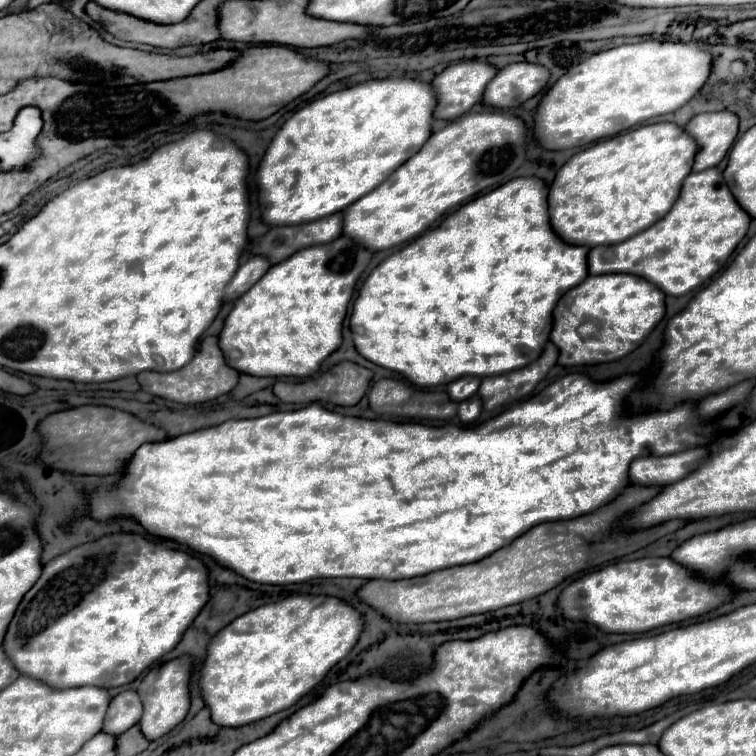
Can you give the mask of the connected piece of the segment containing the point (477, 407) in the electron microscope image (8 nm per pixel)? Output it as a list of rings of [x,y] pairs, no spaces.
[[[472,396],[470,400],[460,402],[458,418],[460,418],[460,422],[464,422],[464,424],[472,424],[472,422],[478,420],[480,412],[482,412],[482,398],[480,398],[480,396]]]

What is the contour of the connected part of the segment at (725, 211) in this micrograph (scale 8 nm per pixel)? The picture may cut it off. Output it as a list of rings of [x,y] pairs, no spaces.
[[[708,168],[692,172],[682,186],[672,210],[648,230],[608,246],[594,246],[588,254],[590,274],[630,272],[660,286],[664,294],[682,296],[716,274],[746,236],[752,218],[732,196],[722,170]]]

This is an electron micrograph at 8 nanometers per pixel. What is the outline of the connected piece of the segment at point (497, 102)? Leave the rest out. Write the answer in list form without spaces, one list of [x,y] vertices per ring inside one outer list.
[[[518,62],[504,66],[488,84],[482,100],[494,108],[514,108],[540,94],[550,80],[550,70],[542,64]]]

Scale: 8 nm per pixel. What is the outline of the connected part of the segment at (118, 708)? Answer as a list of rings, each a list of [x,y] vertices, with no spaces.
[[[136,690],[120,692],[110,702],[110,708],[106,712],[106,720],[104,720],[102,730],[118,736],[118,734],[126,732],[128,728],[132,728],[134,724],[138,724],[140,716],[142,716],[142,700],[140,700],[140,694]]]

